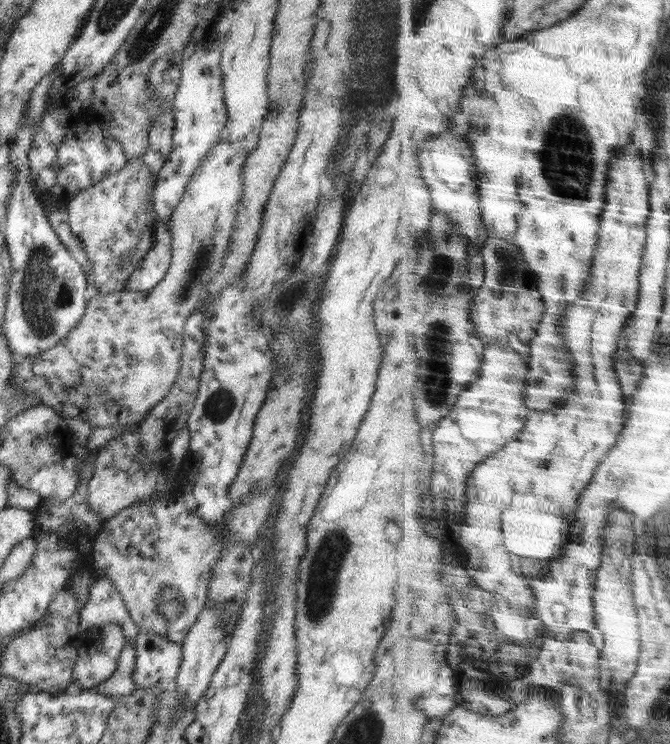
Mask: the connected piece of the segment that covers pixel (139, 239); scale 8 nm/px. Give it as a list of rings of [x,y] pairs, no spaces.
[[[142,158],[129,159],[120,172],[108,175],[97,184],[69,197],[66,209],[68,223],[70,223],[72,232],[80,237],[84,251],[86,251],[86,257],[91,263],[90,276],[86,276],[86,278],[90,282],[92,293],[112,293],[112,291],[126,289],[130,275],[140,265],[146,251],[152,248],[154,216],[150,199],[152,199],[152,189],[156,184],[153,182],[154,177],[158,178],[150,172],[150,168],[144,164]]]

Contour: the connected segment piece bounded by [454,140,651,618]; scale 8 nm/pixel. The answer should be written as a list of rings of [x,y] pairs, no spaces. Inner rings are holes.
[[[633,140],[624,148],[622,156],[612,160],[610,164],[610,182],[609,190],[606,192],[606,210],[604,210],[604,220],[602,220],[602,230],[600,236],[600,243],[596,250],[596,256],[594,256],[594,266],[592,268],[592,278],[588,280],[588,286],[584,288],[584,294],[582,294],[582,300],[576,300],[568,312],[566,312],[566,318],[562,322],[562,333],[566,337],[566,347],[570,347],[572,355],[574,355],[574,363],[576,363],[576,370],[574,370],[575,378],[577,378],[577,390],[573,393],[572,397],[569,397],[567,404],[560,409],[553,409],[552,411],[536,411],[533,410],[533,414],[528,420],[528,426],[526,432],[522,434],[522,440],[516,440],[514,443],[507,445],[506,449],[498,452],[492,458],[488,458],[486,462],[478,464],[478,470],[470,476],[468,480],[468,504],[464,508],[465,522],[463,526],[457,529],[455,535],[455,542],[458,544],[460,550],[459,553],[463,553],[467,557],[468,568],[470,573],[474,575],[474,579],[478,581],[478,584],[484,589],[490,592],[498,592],[502,594],[504,598],[510,600],[512,606],[526,618],[530,616],[537,616],[536,606],[538,606],[538,595],[536,595],[536,588],[534,588],[534,578],[538,576],[548,576],[550,574],[550,566],[552,566],[552,560],[564,556],[566,552],[566,546],[572,543],[572,527],[579,520],[576,514],[576,510],[580,508],[580,498],[584,494],[584,490],[594,482],[594,476],[602,464],[602,460],[612,452],[612,448],[618,444],[620,440],[620,430],[622,430],[622,424],[626,428],[626,420],[624,420],[624,414],[626,414],[626,402],[624,402],[624,392],[622,392],[622,386],[618,390],[618,384],[621,384],[618,379],[617,361],[615,354],[620,349],[626,349],[627,343],[621,340],[622,332],[628,324],[628,319],[633,316],[633,313],[638,308],[638,302],[641,300],[641,274],[642,268],[644,268],[644,256],[646,252],[646,244],[649,244],[648,234],[646,234],[646,222],[650,218],[651,198],[648,198],[648,182],[646,182],[646,172],[644,172],[644,158],[642,150],[638,149]]]

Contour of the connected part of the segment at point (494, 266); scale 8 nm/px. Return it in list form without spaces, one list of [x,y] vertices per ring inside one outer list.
[[[491,237],[484,248],[484,254],[487,270],[484,290],[488,292],[488,298],[486,304],[482,304],[478,298],[482,313],[473,313],[472,320],[476,322],[478,332],[486,336],[486,342],[514,344],[514,348],[518,348],[526,359],[532,360],[532,343],[542,327],[547,309],[546,298],[541,288],[538,288],[538,274],[529,266],[522,249],[510,241]]]

